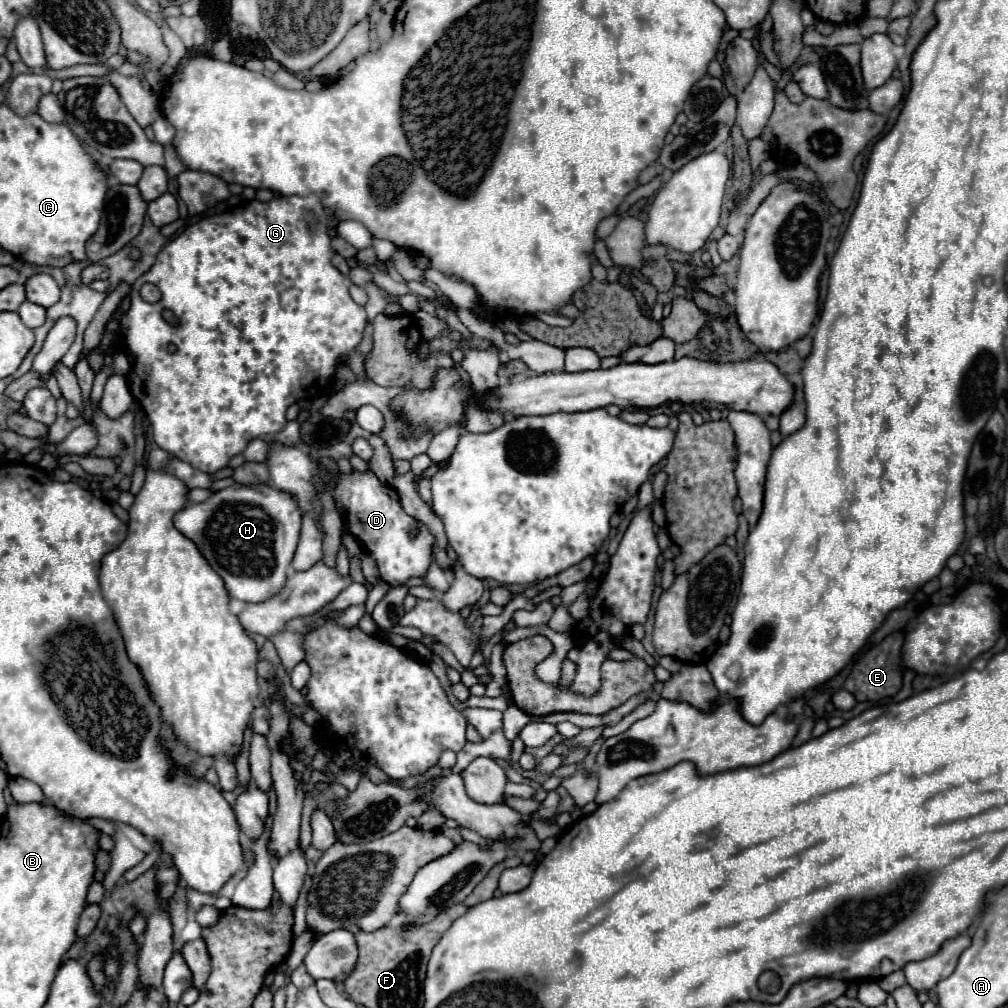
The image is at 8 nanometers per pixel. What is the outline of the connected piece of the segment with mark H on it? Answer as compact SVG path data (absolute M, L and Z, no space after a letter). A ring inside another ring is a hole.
M232 484L208 500L188 504L172 518L178 532L196 544L206 562L224 580L232 598L262 602L284 586L286 570L298 546L302 510L292 494L268 484Z

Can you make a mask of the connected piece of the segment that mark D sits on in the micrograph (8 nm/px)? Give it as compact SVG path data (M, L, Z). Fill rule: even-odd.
M352 472L338 478L332 488L332 496L336 498L336 506L344 510L346 524L344 528L352 532L378 562L380 576L390 586L404 584L408 578L424 576L432 562L432 544L434 538L424 524L420 524L420 534L416 538L408 538L408 530L414 526L414 518L404 514L398 494L394 488L382 484L372 472Z

